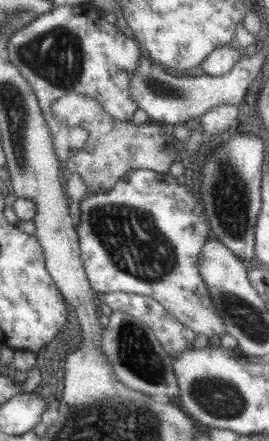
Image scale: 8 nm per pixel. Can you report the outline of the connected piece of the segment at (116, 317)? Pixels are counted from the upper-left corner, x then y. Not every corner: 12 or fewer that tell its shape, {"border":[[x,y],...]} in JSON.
{"border":[[113,310],[102,354],[118,379],[180,397],[173,359],[154,330]]}

